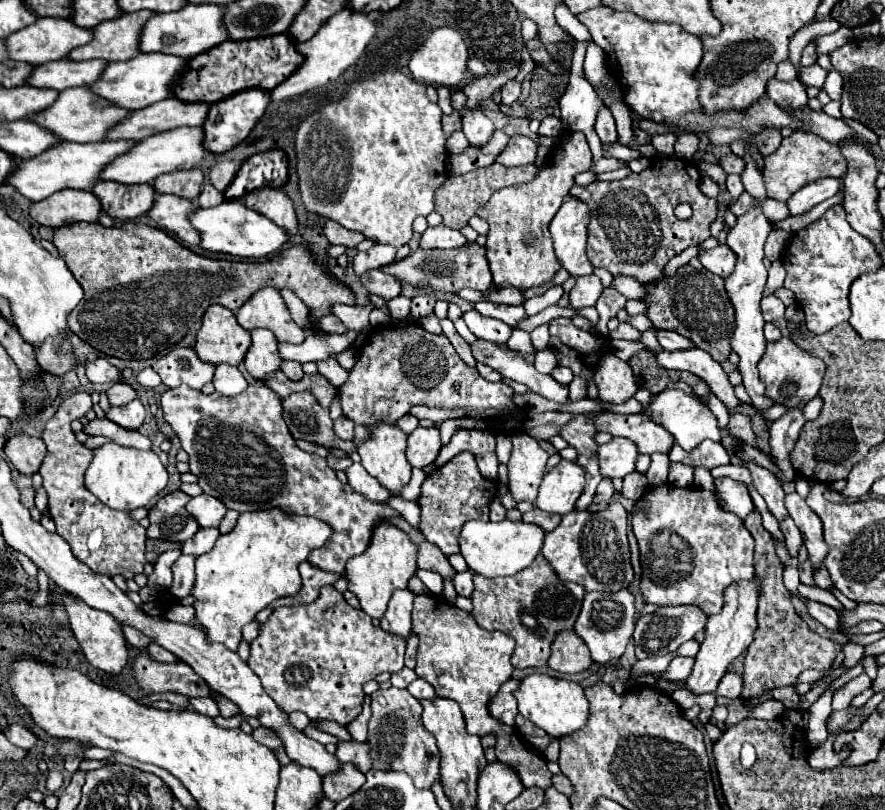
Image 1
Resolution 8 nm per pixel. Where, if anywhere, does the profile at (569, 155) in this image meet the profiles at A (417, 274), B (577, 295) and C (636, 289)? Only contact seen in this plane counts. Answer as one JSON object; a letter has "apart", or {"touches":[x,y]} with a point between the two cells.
{"A":{"touches":[488,265]},"B":"apart","C":"apart"}

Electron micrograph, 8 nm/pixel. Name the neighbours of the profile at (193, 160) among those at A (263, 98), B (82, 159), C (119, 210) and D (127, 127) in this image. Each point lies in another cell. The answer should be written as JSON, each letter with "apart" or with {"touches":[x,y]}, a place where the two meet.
{"A":{"touches":[203,141]},"B":{"touches":[116,158]},"C":{"touches":[126,183]},"D":{"touches":[170,129]}}

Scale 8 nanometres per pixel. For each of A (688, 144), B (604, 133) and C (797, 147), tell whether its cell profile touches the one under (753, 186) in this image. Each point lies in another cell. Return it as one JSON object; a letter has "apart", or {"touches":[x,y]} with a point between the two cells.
{"A":"apart","B":"apart","C":{"touches":[763,183]}}

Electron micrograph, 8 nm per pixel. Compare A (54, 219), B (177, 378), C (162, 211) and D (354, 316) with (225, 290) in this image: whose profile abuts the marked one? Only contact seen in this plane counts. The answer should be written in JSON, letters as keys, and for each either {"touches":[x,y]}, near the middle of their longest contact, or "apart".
{"A":{"touches":[77,222]},"B":{"touches":[168,348]},"C":{"touches":[171,234]},"D":{"touches":[341,303]}}

